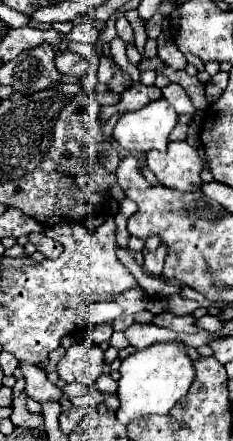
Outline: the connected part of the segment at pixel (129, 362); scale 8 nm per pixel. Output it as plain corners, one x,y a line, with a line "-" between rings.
166,341
152,345
144,351
136,351
134,355
126,357
120,367
118,381
120,409
116,411
116,419
122,425
128,425
132,421
146,419
148,415
166,415
188,393
192,381
194,381
192,359
176,343

